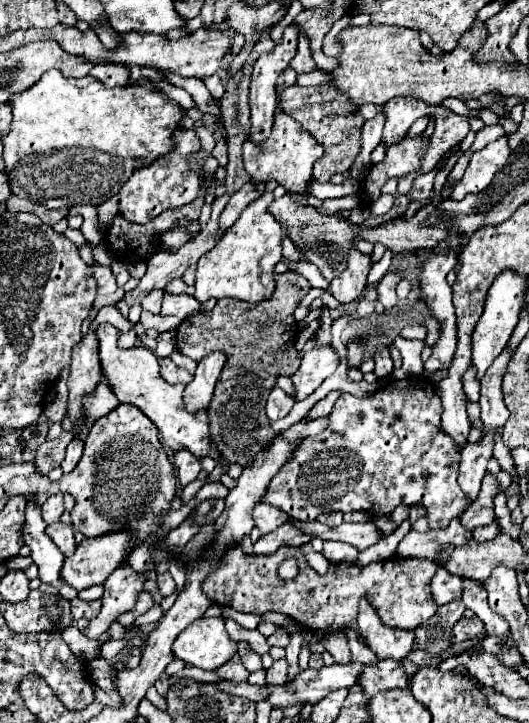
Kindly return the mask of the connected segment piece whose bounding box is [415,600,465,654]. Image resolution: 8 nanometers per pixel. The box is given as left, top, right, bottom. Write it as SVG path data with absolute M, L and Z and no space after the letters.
M453 600L445 606L439 606L437 612L431 616L431 620L415 628L417 648L427 650L429 654L441 654L443 650L447 650L451 646L449 632L453 624L463 616L463 612L465 604L461 600Z

